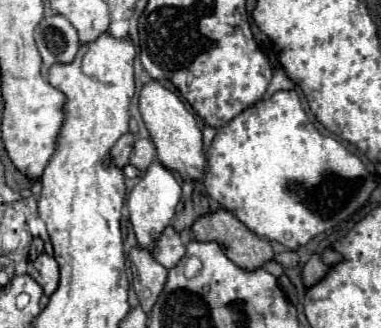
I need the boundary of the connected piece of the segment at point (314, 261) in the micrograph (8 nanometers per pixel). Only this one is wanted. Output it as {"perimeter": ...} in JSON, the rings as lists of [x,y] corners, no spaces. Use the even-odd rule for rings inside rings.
{"perimeter":[[[314,253],[304,267],[304,285],[306,287],[316,285],[316,281],[320,281],[320,277],[324,277],[324,273],[328,273],[328,265],[324,265],[320,253]]]}

